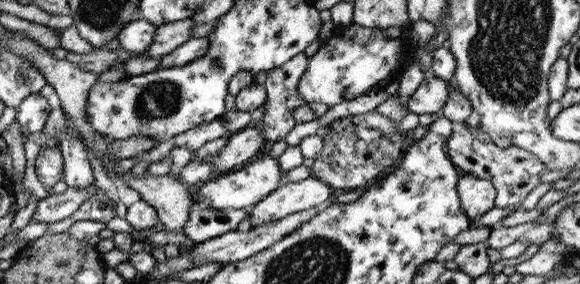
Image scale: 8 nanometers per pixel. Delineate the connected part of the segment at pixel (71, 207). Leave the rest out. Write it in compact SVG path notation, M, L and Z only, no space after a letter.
M94 183L84 190L67 186L61 194L51 194L38 200L32 219L34 222L43 221L47 223L65 219L65 217L73 215L77 207L97 190Z

